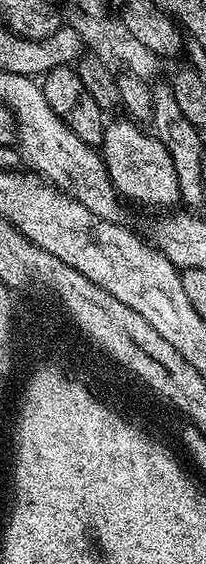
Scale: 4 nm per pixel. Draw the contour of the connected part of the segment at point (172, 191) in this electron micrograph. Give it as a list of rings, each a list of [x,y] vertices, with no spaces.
[[[132,120],[124,121],[110,121],[105,128],[105,138],[100,144],[109,179],[118,195],[126,203],[138,202],[141,206],[178,205],[181,202],[179,180],[175,176],[175,164],[167,148],[163,148],[157,135],[144,125],[138,125]]]

